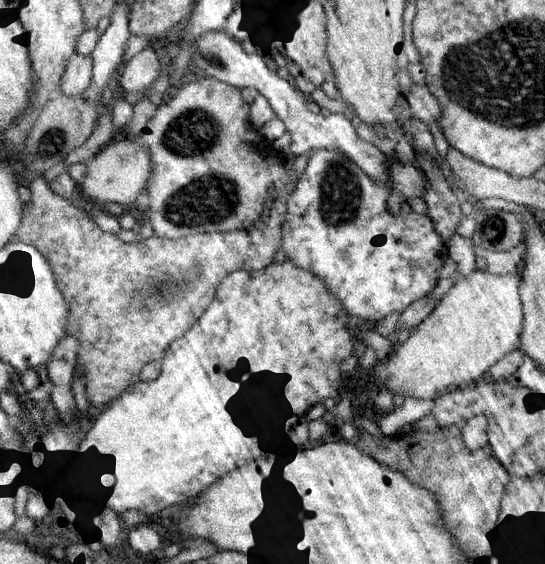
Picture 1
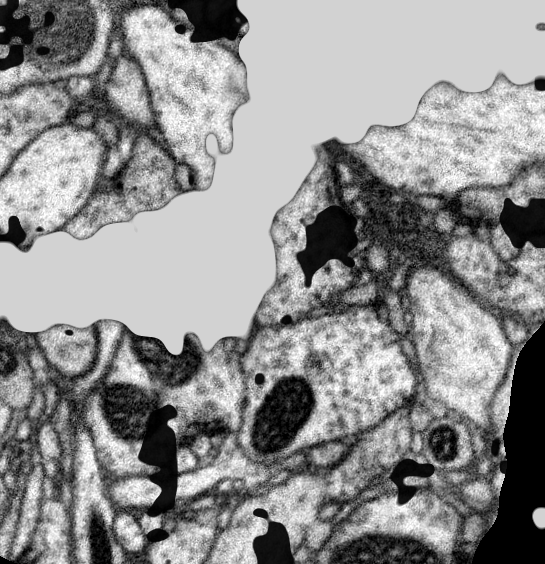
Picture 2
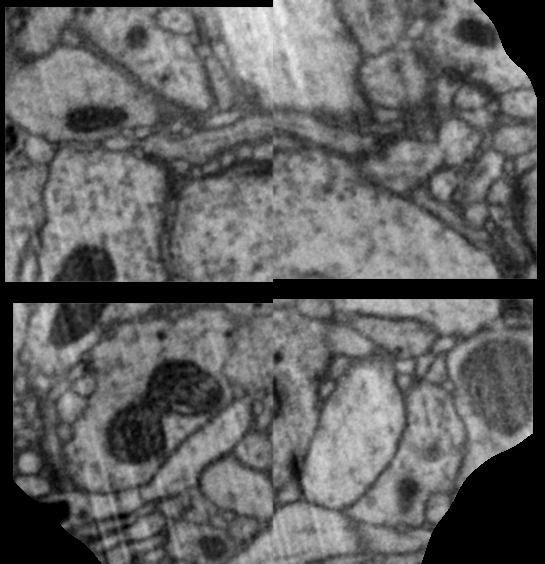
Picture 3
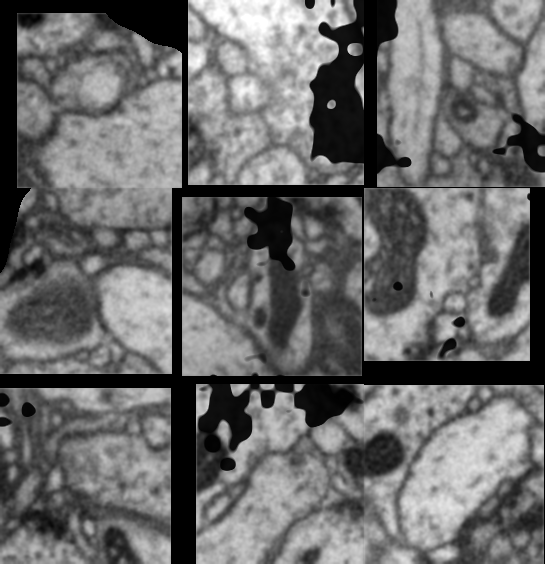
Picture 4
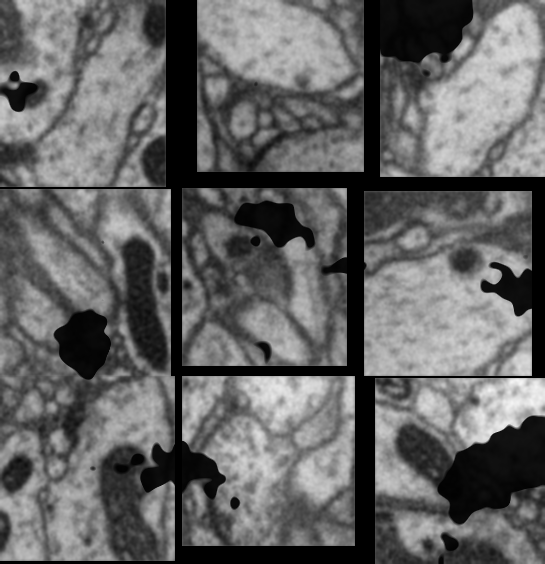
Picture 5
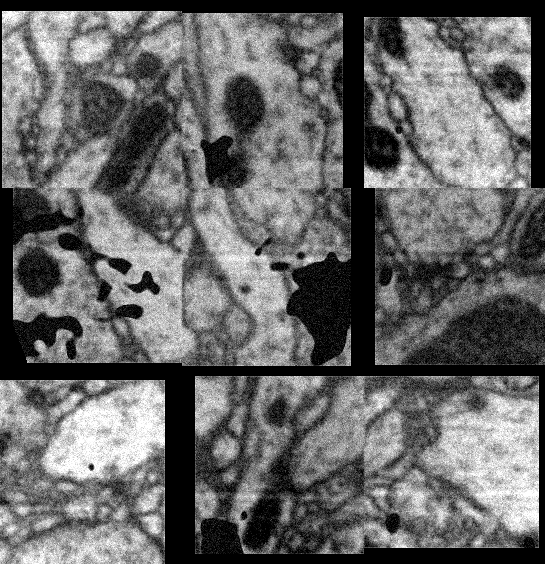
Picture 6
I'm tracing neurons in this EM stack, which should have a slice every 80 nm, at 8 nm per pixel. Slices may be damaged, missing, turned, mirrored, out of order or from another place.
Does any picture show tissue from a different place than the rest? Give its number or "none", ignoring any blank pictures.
none

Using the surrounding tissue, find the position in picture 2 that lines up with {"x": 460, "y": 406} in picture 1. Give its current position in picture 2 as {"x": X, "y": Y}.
{"x": 481, "y": 269}

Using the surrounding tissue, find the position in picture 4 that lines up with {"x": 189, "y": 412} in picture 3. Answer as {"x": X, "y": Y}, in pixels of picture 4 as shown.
{"x": 376, "y": 227}

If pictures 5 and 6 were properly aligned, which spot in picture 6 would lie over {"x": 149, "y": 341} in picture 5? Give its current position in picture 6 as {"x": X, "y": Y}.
{"x": 271, "y": 502}

